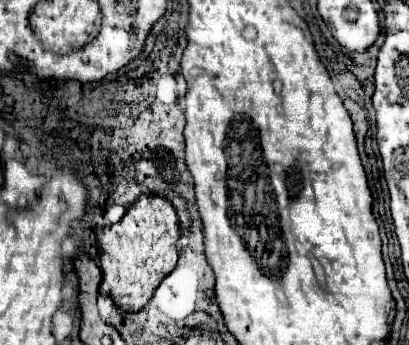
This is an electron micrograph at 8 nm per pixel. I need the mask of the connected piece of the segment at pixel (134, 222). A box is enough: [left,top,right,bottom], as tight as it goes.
[96,195,180,311]

